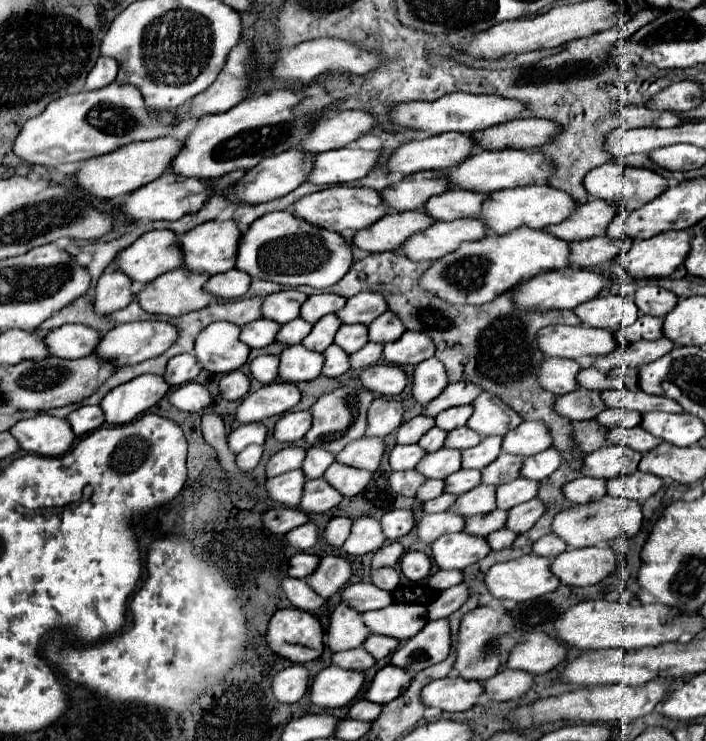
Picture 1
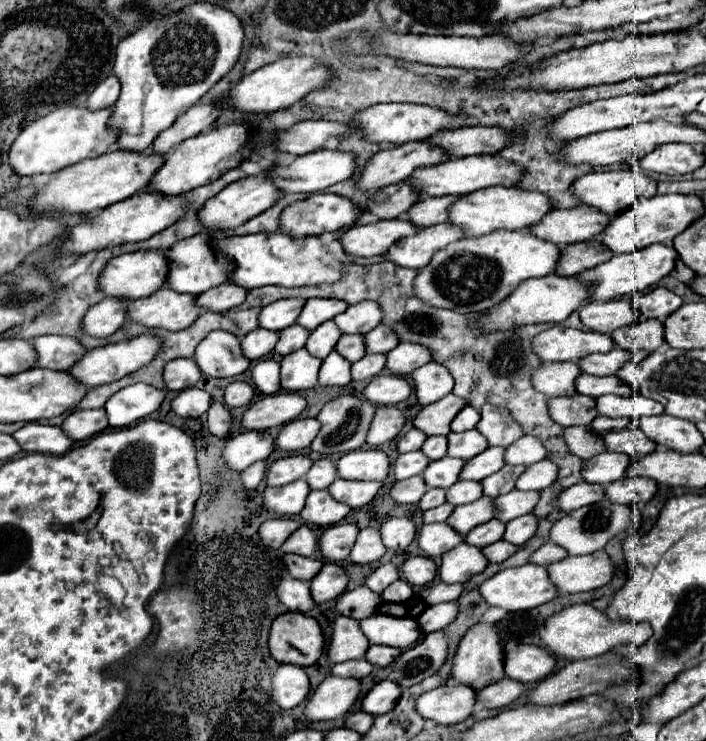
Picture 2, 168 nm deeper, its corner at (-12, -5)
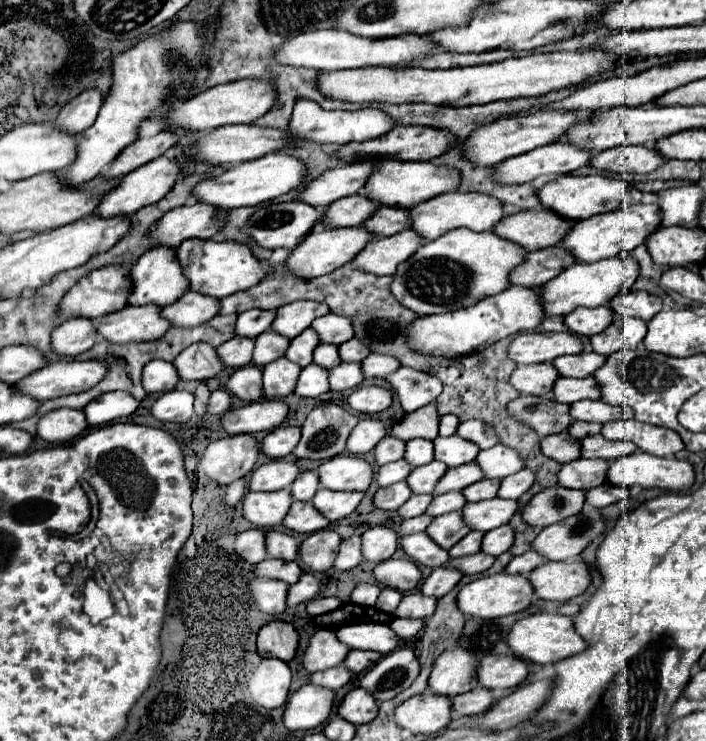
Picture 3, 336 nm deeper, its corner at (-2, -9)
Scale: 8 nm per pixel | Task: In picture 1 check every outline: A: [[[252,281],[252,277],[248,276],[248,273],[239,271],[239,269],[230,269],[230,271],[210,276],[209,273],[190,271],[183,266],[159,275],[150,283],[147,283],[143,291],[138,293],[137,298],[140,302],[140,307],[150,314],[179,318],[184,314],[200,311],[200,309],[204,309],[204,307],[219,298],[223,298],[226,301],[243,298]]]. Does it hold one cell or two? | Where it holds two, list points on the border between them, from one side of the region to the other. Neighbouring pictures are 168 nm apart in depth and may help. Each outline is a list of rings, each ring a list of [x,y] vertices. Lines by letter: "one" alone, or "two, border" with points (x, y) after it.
A: two, border (211, 276), (204, 283), (204, 287), (218, 298)

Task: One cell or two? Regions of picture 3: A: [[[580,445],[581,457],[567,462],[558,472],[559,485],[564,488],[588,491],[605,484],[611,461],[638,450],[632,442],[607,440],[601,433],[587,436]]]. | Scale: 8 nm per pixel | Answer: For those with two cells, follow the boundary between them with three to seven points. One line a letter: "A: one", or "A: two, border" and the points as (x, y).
A: two, border (581, 457), (587, 459), (608, 459), (610, 461)

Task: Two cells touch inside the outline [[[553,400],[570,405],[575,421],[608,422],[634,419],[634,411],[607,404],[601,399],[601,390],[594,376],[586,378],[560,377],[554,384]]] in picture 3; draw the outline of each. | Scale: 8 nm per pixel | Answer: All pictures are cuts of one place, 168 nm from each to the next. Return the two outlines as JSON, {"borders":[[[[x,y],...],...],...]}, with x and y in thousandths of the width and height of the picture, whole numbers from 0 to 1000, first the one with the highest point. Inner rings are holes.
{"borders":[[[[841,507],[830,510],[793,509],[785,518],[783,540],[797,545],[813,545],[820,540],[848,540],[851,526]]],[[[820,540],[807,547],[807,559],[814,568],[847,570],[858,572],[861,570],[898,565],[898,555],[880,548],[870,548],[848,540]]]]}

